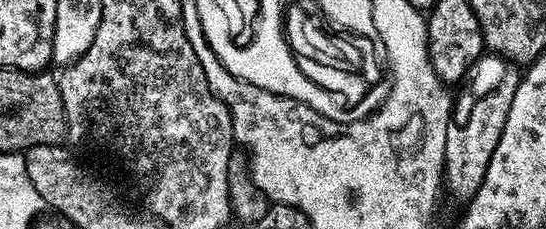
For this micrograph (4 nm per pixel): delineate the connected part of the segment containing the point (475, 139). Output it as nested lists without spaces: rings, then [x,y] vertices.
[[[483,54],[465,74],[470,80],[470,97],[463,108],[455,107],[452,112],[452,123],[446,127],[446,170],[444,184],[454,196],[459,196],[462,202],[468,202],[480,190],[480,182],[484,182],[484,174],[492,162],[492,154],[496,150],[496,142],[500,142],[500,134],[504,134],[504,122],[508,122],[508,110],[512,110],[512,98],[516,98],[516,86],[520,72],[515,65],[493,54]]]

